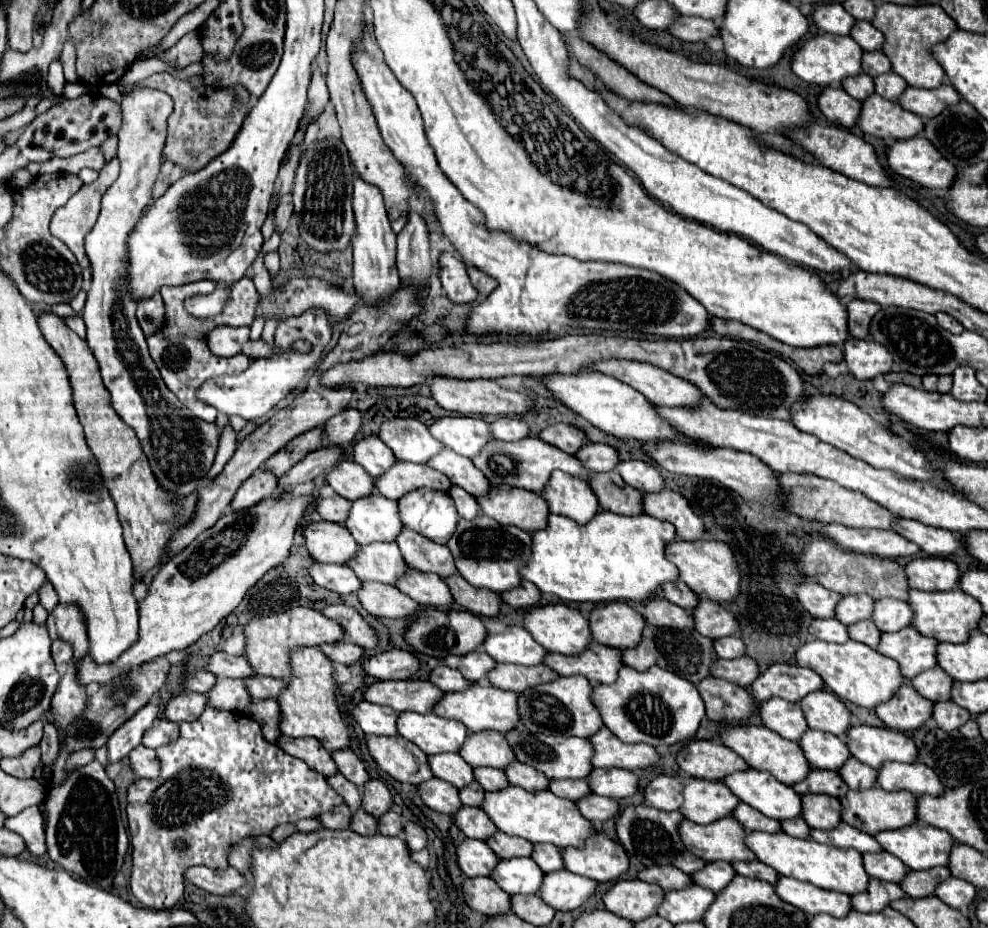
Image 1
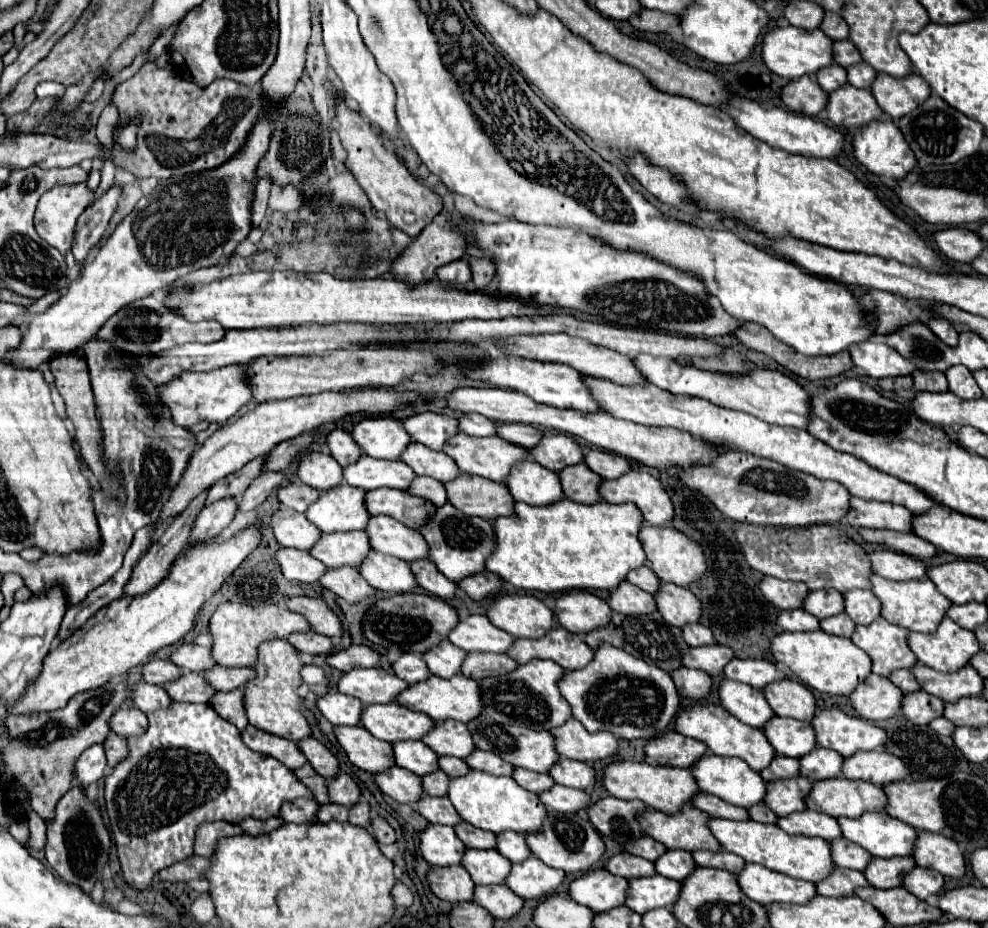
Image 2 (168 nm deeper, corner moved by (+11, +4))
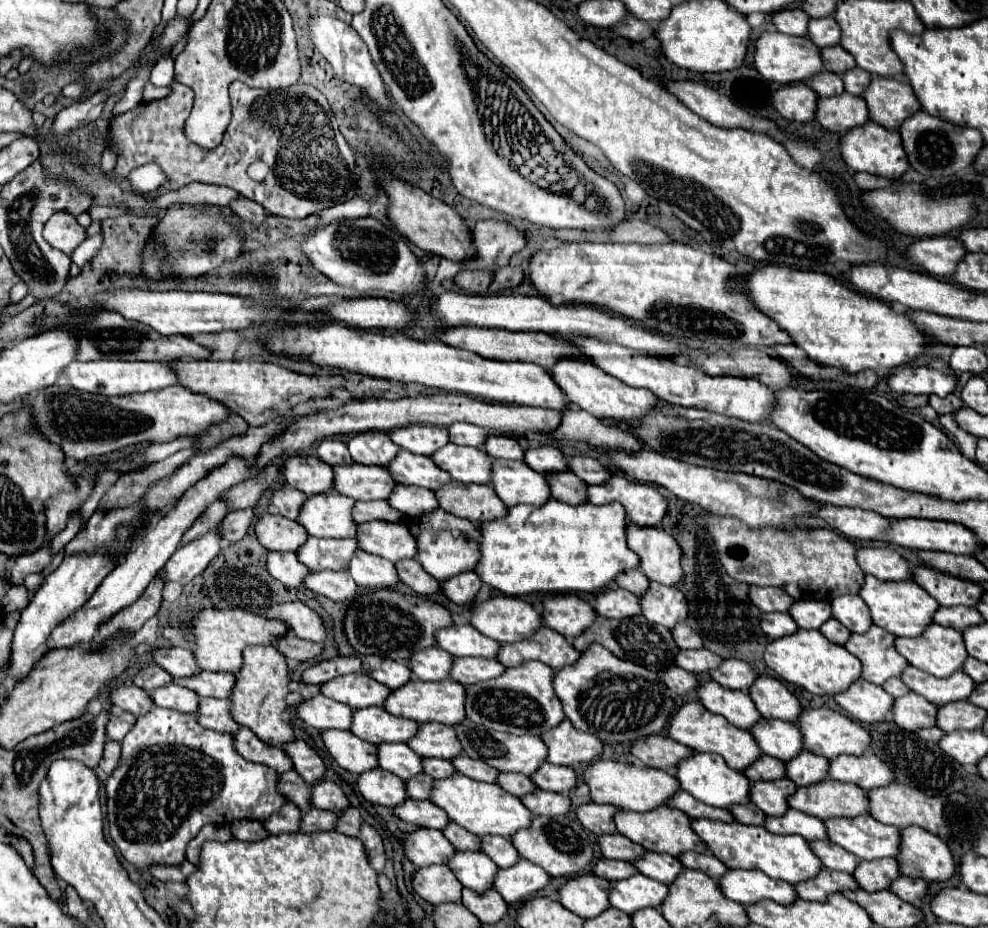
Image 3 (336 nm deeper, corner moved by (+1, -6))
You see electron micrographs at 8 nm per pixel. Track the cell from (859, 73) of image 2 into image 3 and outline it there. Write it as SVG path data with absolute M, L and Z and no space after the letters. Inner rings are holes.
M852 68L852 70L848 70L848 72L842 74L844 90L846 90L848 94L860 96L860 94L864 92L864 88L870 84L870 78L872 78L872 76L870 76L868 72L864 72L862 68Z

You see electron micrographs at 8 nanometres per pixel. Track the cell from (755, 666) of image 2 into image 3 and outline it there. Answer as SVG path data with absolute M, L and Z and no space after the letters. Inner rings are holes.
M728 658L728 660L722 660L720 668L712 670L710 672L712 680L722 684L722 686L728 686L732 690L744 690L744 688L750 688L750 684L754 682L756 674L752 672L752 668L742 662L742 660L736 660L736 658Z

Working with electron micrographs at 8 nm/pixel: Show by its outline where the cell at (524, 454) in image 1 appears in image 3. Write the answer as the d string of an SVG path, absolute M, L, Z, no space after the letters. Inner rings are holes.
M446 444L444 448L440 448L440 452L434 452L430 458L438 468L446 470L454 480L462 484L490 482L492 460L480 448Z

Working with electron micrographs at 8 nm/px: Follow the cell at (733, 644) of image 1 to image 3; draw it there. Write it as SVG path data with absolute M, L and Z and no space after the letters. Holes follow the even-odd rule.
M684 622L676 624L676 628L670 628L676 644L682 648L682 650L688 650L688 648L702 648L702 638L692 630L688 628Z

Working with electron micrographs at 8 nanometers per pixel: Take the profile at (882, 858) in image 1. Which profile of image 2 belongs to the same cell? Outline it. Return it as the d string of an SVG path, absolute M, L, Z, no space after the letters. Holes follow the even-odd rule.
M832 840L832 858L836 866L840 868L852 868L852 870L866 870L866 864L870 864L868 850L862 850L862 846L854 846L850 840Z

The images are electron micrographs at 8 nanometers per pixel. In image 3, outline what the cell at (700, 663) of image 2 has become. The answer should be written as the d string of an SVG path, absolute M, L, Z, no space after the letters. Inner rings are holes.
M696 648L696 650L680 650L676 654L676 664L692 674L702 674L710 672L712 668L718 668L722 662L720 656L714 656L706 648Z

